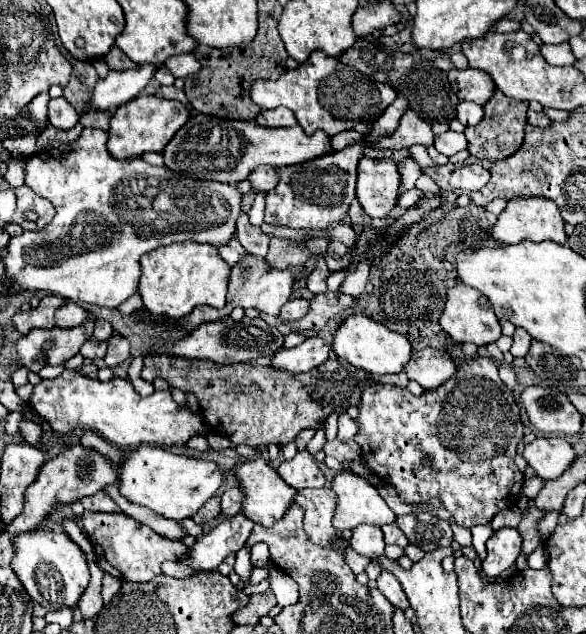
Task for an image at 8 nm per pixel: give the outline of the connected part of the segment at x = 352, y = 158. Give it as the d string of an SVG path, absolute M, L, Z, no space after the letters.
M397 98L363 136L363 142L355 142L343 150L325 154L325 158L315 158L315 162L301 162L299 166L285 166L283 170L279 170L281 174L279 184L265 198L267 204L265 222L289 228L329 228L331 224L339 222L349 210L349 204L357 198L355 196L357 164L363 158L363 152L371 144L377 144L381 138L393 134L405 112L407 112L407 98Z

